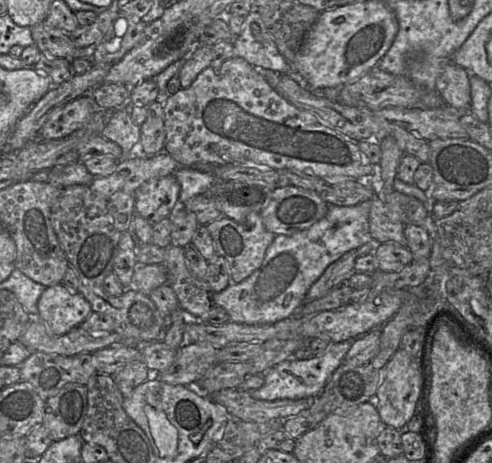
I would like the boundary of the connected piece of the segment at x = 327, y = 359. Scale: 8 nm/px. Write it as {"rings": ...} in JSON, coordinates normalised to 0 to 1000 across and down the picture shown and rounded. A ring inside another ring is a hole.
{"rings":[[[722,732],[673,741],[667,756],[646,771],[626,778],[587,773],[541,801],[535,834],[512,844],[510,855],[524,864],[561,866],[571,862],[608,864],[644,857],[661,838],[681,799],[695,786]]]}

